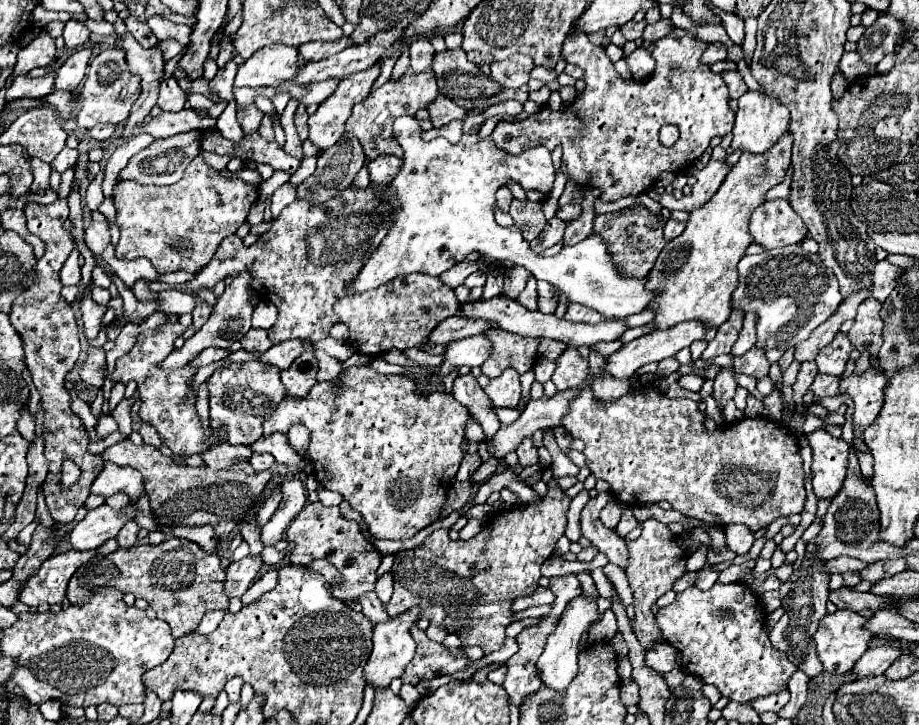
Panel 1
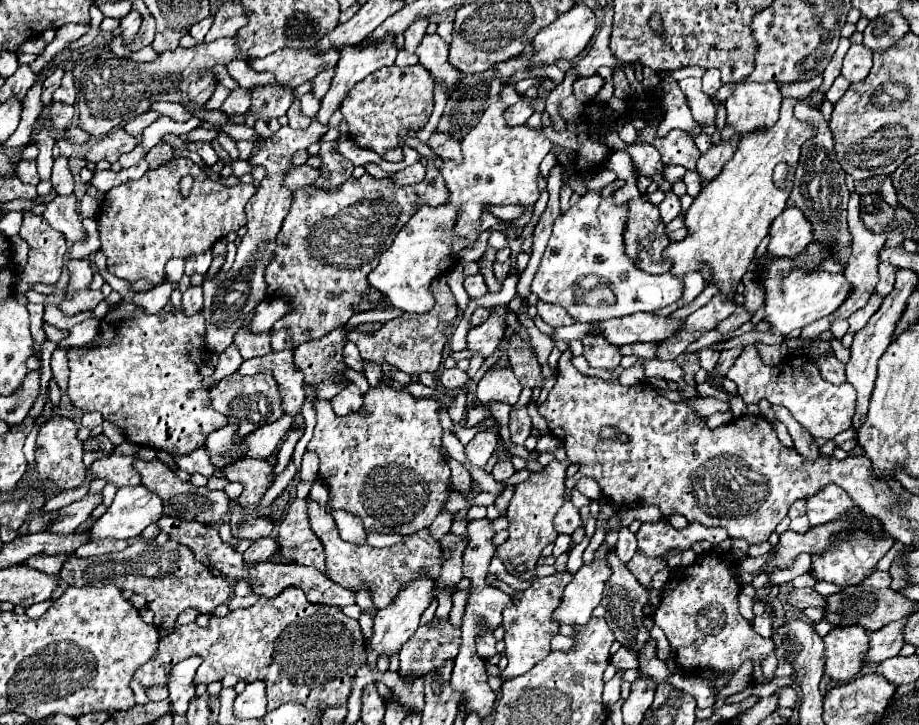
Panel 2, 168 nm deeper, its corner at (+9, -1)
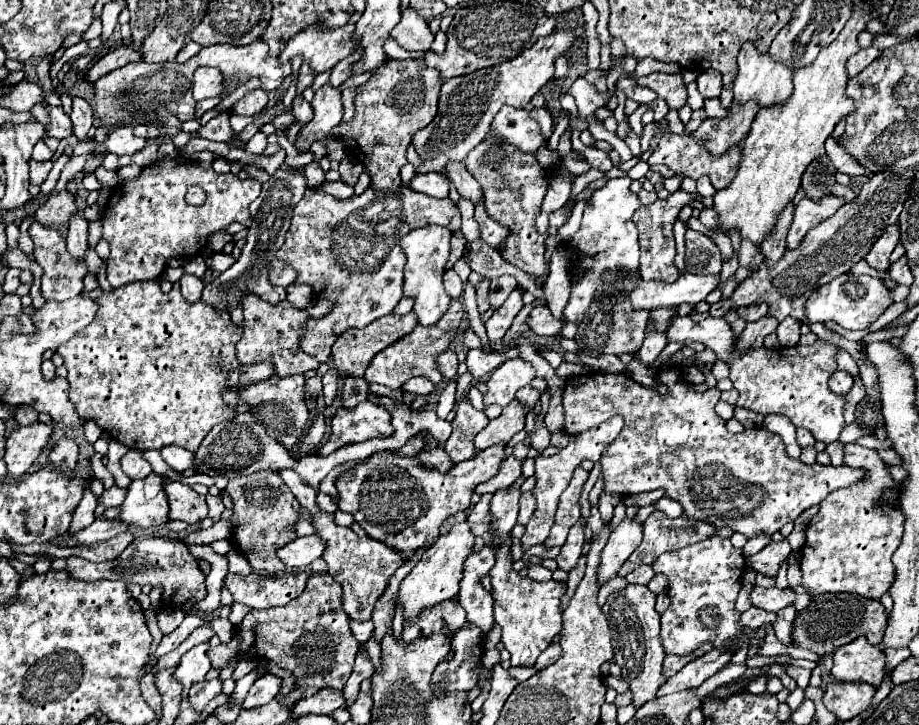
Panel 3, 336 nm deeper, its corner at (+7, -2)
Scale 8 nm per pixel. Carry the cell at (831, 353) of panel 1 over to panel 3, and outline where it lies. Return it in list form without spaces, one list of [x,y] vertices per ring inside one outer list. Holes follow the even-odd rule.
[[[834,371],[834,373],[830,375],[830,381],[828,381],[830,389],[832,389],[834,393],[840,393],[840,395],[846,395],[846,393],[852,389],[852,383],[854,383],[854,379],[852,379],[852,375],[846,373],[846,371]]]

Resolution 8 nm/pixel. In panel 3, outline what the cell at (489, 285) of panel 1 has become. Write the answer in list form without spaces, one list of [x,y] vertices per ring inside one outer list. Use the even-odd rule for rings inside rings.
[[[478,203],[476,205],[476,221],[478,221],[478,225],[480,225],[480,231],[482,231],[482,241],[484,243],[488,243],[488,245],[492,245],[498,253],[502,253],[502,249],[504,249],[504,243],[506,243],[506,239],[510,237],[510,229],[506,227],[506,225],[502,225],[502,223],[498,223],[496,219],[492,219],[488,213],[486,213],[486,209],[484,209],[484,205],[482,203]]]

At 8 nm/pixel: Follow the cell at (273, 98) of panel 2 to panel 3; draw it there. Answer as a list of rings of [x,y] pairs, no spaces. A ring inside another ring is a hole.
[[[302,63],[300,73],[298,73],[298,83],[296,83],[296,95],[302,95],[302,91],[310,87],[312,81],[314,81],[314,73],[310,71],[310,67],[306,67],[306,63]]]

